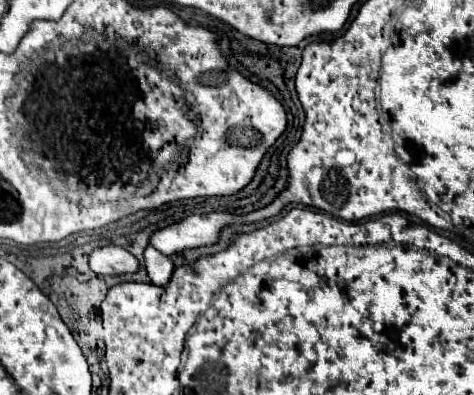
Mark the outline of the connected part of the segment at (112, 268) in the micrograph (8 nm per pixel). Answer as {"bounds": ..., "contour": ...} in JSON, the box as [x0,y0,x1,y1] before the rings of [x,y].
{"bounds":[88,244,138,274],"contour":[[[116,244],[92,250],[88,264],[96,274],[122,274],[138,270],[138,260]]]}

